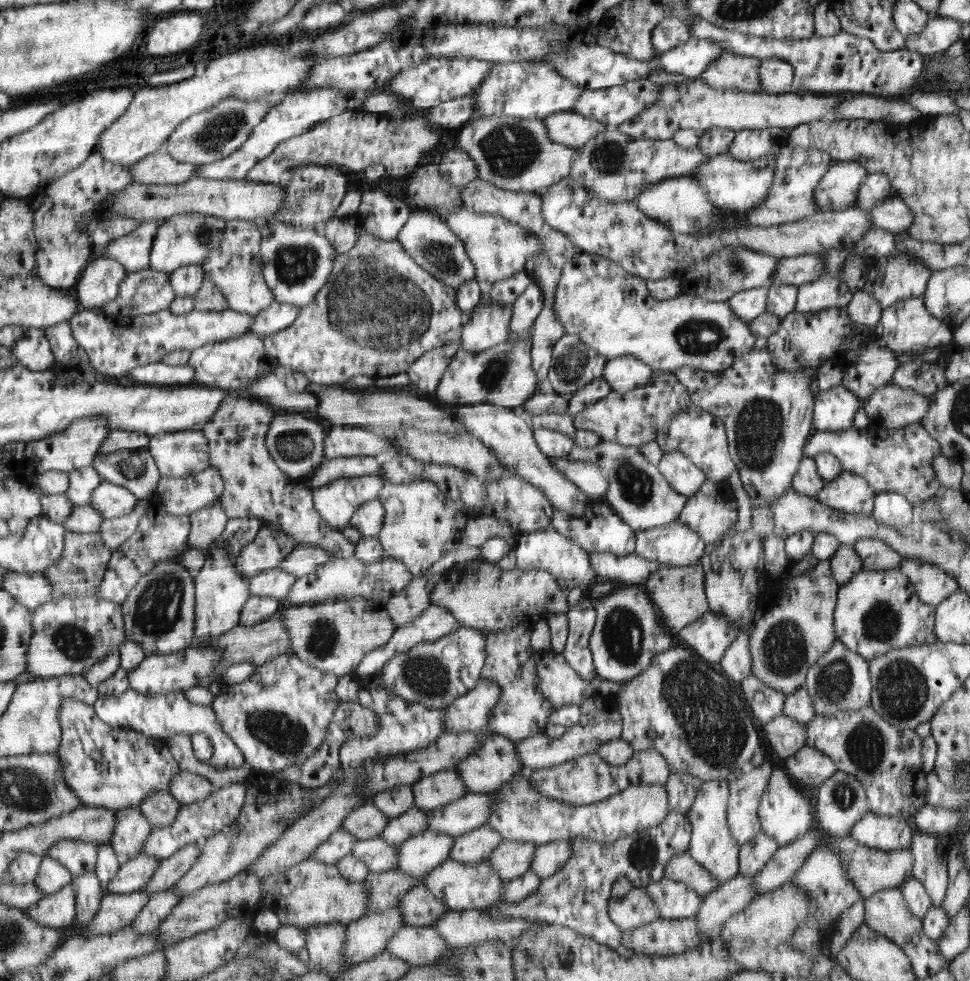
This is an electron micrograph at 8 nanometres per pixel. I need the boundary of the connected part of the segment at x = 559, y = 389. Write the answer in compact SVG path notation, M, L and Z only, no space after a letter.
M566 334L552 350L548 384L560 396L574 396L575 392L603 377L607 360L576 334Z

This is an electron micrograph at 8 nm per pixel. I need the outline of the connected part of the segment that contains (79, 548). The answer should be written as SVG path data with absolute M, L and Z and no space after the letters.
M67 531L66 547L63 556L59 562L48 567L48 570L42 572L56 593L61 596L74 595L86 596L98 591L100 582L107 572L108 563L112 557L112 550L104 545L103 537L99 532L80 533Z

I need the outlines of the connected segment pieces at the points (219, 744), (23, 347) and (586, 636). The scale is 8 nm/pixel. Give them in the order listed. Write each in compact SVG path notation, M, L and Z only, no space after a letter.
M128 689L120 696L100 696L92 706L99 718L105 724L110 725L111 728L134 729L142 733L143 736L152 739L166 741L173 736L180 735L180 733L189 733L191 736L206 734L212 740L215 749L215 755L211 757L207 764L214 768L234 769L246 764L243 752L216 723L214 710L211 706L205 706L204 703L193 704L186 697L183 690L169 693L142 694Z
M34 326L24 327L24 336L12 344L18 365L26 366L35 372L49 371L55 362L55 353L44 330Z
M582 595L582 598L570 608L566 615L568 615L568 636L561 655L580 674L582 680L592 682L595 663L589 643L598 618L594 599L589 595Z

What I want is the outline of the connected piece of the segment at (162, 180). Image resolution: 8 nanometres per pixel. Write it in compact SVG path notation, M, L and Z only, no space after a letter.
M160 150L140 159L136 166L128 167L127 170L136 183L171 185L186 182L196 176L198 167L200 165L178 162L165 150Z

